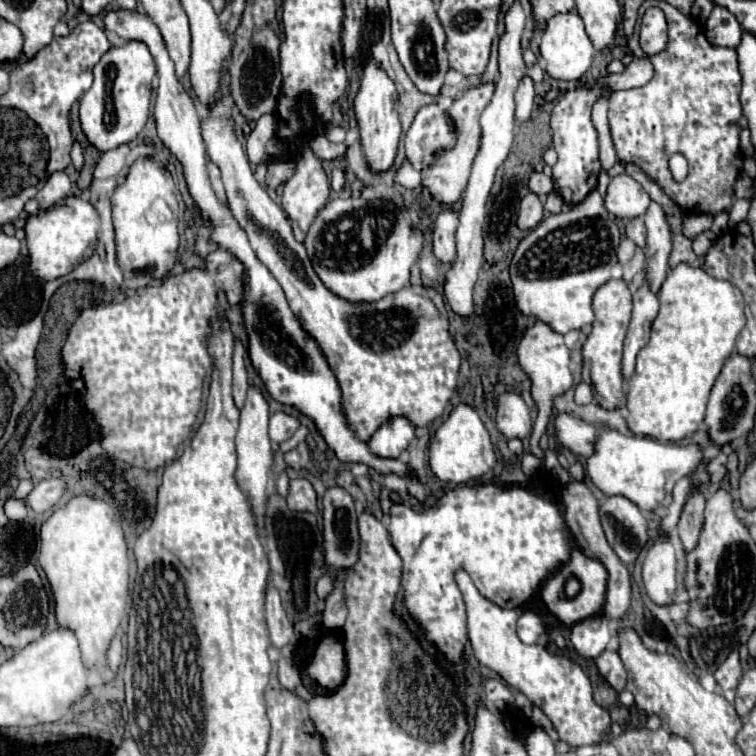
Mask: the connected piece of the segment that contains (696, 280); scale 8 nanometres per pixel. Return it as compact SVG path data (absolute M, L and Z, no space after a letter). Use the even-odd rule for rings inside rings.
M679 264L665 278L659 292L659 314L651 328L651 338L637 354L637 370L629 380L627 426L637 436L651 436L659 442L679 442L697 432L705 416L705 406L715 378L725 360L735 352L735 338L745 326L743 296L735 284L709 276L703 268Z

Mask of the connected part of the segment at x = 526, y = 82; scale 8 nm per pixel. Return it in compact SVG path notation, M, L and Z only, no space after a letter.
M523 78L515 92L515 122L517 122L517 126L521 126L523 122L529 120L533 104L535 104L533 82L529 78Z

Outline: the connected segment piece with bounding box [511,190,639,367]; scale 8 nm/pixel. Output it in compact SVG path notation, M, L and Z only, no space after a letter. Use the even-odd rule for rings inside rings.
M597 190L589 192L589 196L585 196L585 200L581 200L571 212L547 216L519 242L511 262L515 304L525 316L549 324L559 334L571 330L579 332L575 342L575 346L579 344L579 350L573 346L573 360L578 361L574 361L573 367L583 367L581 349L587 339L583 329L590 327L595 318L591 308L595 290L609 278L623 278L623 266L635 256L637 248L628 238L623 238L619 244L619 228L605 210L603 198Z

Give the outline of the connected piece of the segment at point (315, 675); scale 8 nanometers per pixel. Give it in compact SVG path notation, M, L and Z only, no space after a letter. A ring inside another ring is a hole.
M341 632L321 640L313 662L307 668L307 674L327 690L335 690L337 686L343 684L347 666L345 666L345 650L343 650Z

